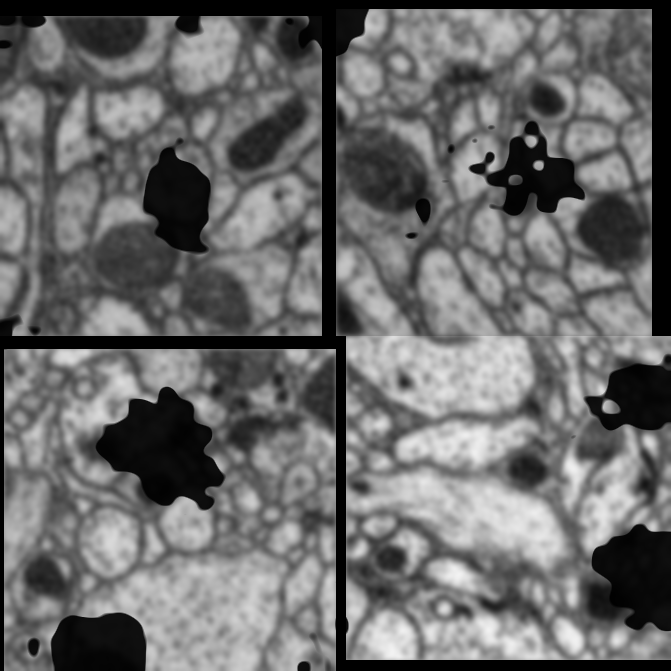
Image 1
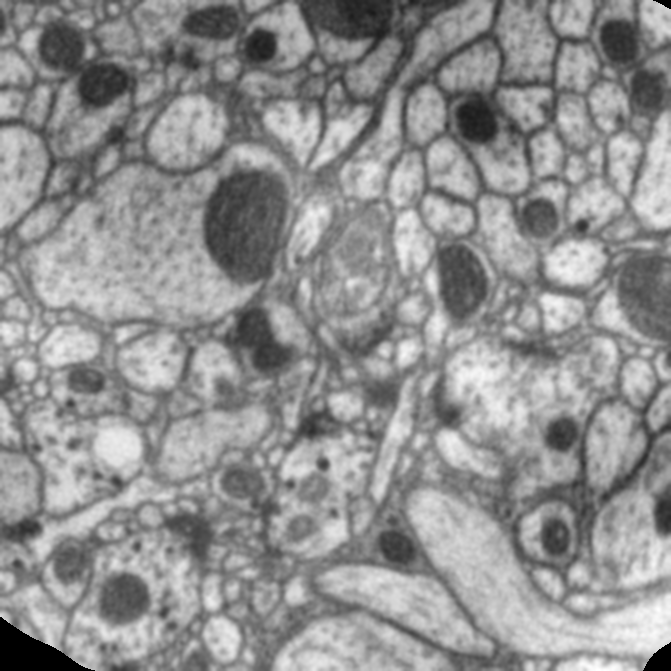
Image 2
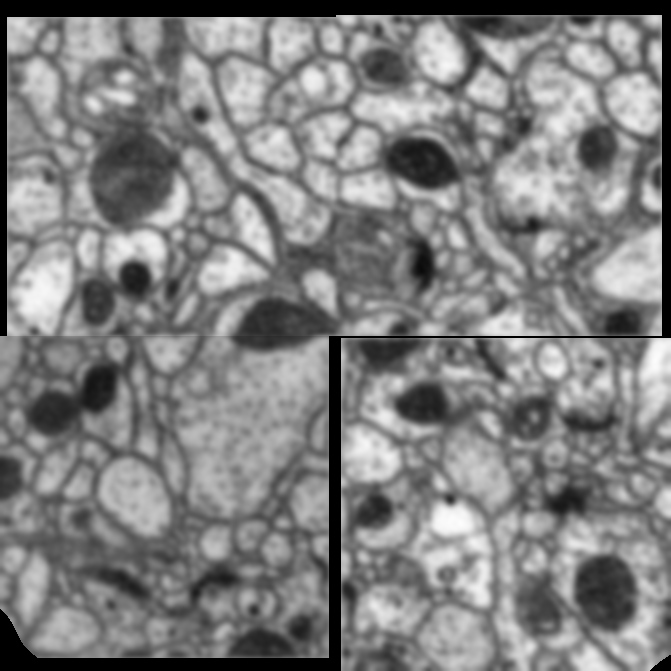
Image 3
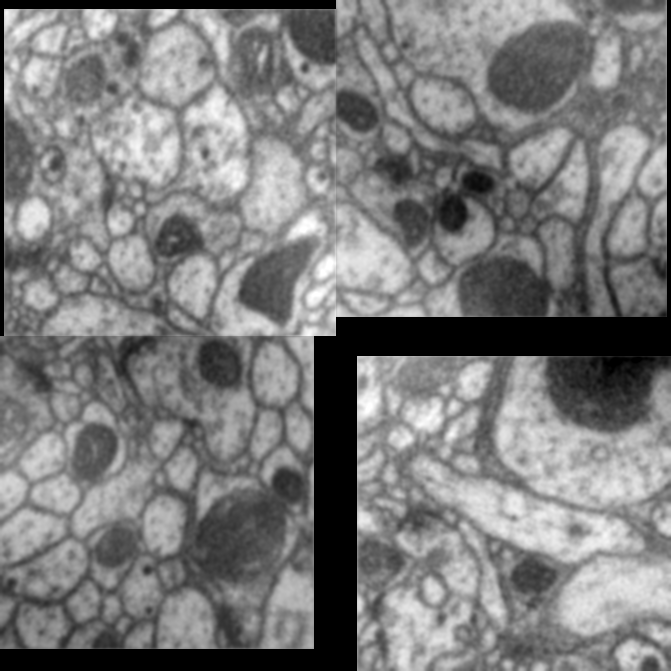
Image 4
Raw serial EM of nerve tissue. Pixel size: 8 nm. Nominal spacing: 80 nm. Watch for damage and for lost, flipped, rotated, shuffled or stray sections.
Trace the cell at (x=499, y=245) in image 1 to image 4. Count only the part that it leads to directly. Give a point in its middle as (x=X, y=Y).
(x=141, y=592)

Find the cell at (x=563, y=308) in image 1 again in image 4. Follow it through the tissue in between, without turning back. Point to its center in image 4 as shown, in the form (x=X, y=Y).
(x=89, y=644)

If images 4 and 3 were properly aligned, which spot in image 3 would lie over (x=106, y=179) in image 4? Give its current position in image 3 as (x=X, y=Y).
(x=349, y=599)

